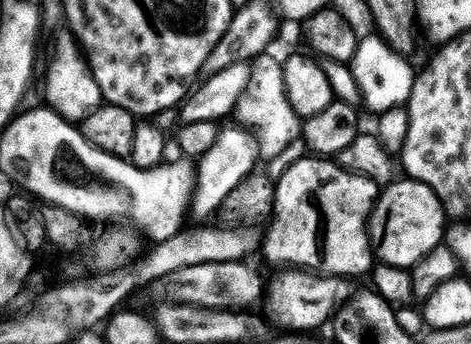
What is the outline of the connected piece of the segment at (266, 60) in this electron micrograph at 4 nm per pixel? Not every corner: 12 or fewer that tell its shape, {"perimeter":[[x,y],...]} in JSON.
{"perimeter":[[255,60],[234,116],[261,159],[300,133],[283,64]]}

